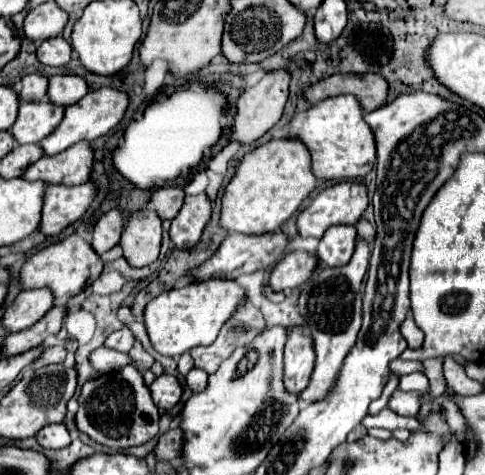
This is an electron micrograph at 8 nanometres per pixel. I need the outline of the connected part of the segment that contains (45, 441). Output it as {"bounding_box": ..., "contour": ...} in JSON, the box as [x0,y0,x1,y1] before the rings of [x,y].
{"bounding_box":[36,423,70,449],"contour":[[[54,423],[54,425],[42,427],[38,431],[36,439],[44,449],[62,449],[62,447],[70,445],[70,433],[62,423]]]}

